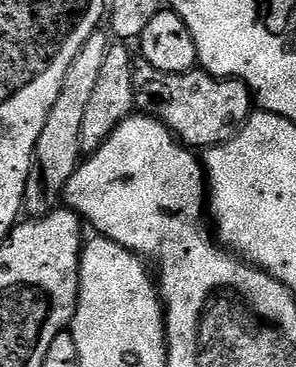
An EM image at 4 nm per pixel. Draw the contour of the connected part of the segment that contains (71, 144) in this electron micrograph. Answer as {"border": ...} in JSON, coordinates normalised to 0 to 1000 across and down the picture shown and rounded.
{"border":[[[328,87],[291,109],[277,142],[250,153],[250,174],[236,174],[236,196],[223,196],[209,251],[196,251],[196,272],[182,272],[182,294],[169,294],[169,316],[155,316],[155,338],[142,349],[142,371],[128,371],[128,392],[115,403],[101,480],[88,490],[81,526],[81,572],[95,594],[135,594],[206,559],[216,515],[230,510],[236,480],[270,452],[277,411],[277,324],[287,316],[304,262],[318,262],[318,240],[345,188],[358,174],[358,142],[372,123],[361,90]]]}

